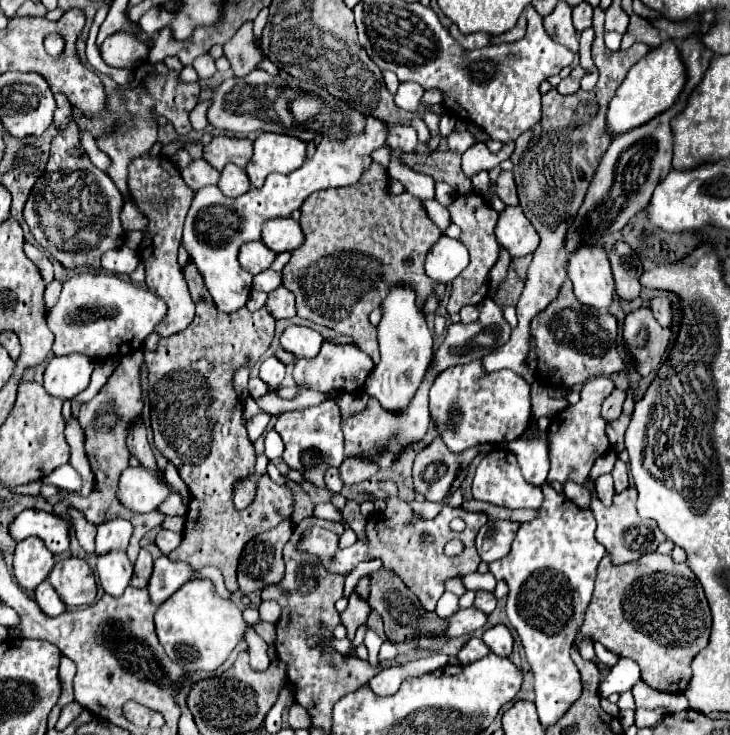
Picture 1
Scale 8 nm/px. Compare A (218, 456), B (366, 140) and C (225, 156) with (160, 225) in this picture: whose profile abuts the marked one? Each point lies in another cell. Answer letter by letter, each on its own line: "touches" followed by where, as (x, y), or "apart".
A: touches (191, 299)
B: touches (185, 218)
C: apart

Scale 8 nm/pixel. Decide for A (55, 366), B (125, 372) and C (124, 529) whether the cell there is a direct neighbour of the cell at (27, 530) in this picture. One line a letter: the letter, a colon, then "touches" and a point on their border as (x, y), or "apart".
A: apart
B: touches (59, 514)
C: apart

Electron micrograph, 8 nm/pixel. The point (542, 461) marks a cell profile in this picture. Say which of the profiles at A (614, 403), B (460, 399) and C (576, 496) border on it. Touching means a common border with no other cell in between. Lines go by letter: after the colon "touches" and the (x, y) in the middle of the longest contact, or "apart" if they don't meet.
A: apart
B: touches (515, 439)
C: apart

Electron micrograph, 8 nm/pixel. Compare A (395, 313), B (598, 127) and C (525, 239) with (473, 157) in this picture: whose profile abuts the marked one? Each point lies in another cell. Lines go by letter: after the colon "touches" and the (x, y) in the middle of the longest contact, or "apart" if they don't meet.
A: apart
B: touches (513, 150)
C: apart

